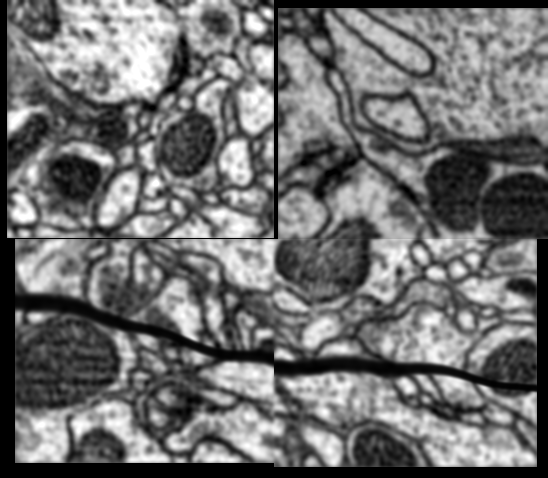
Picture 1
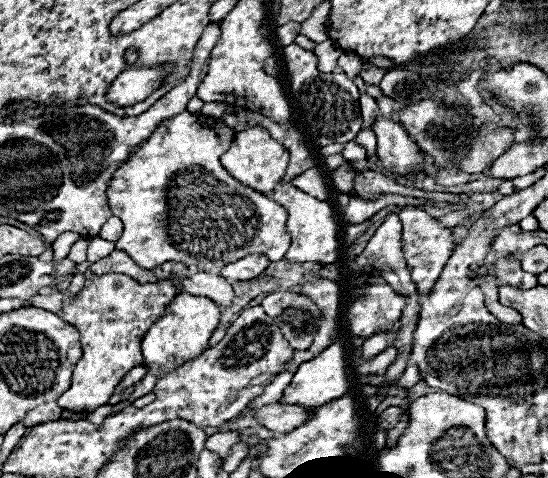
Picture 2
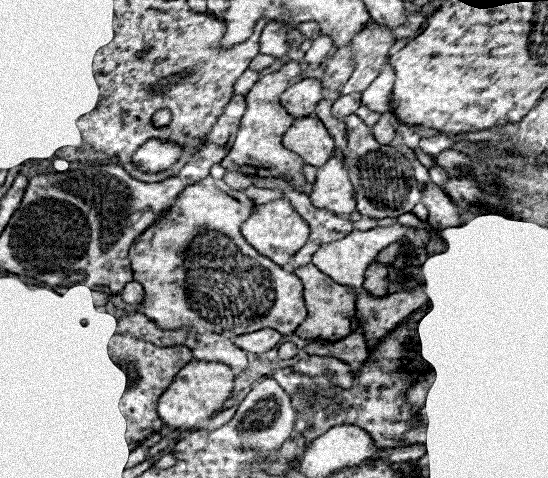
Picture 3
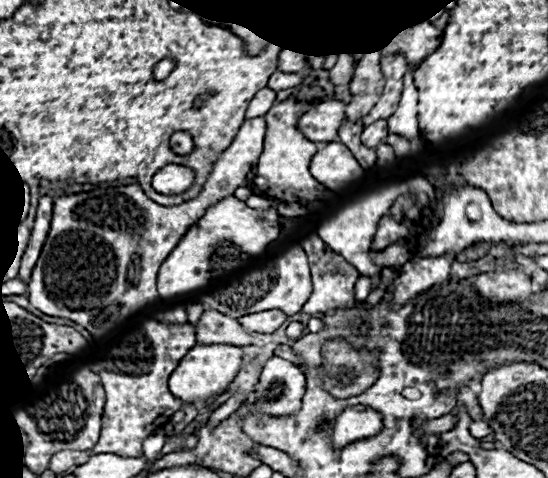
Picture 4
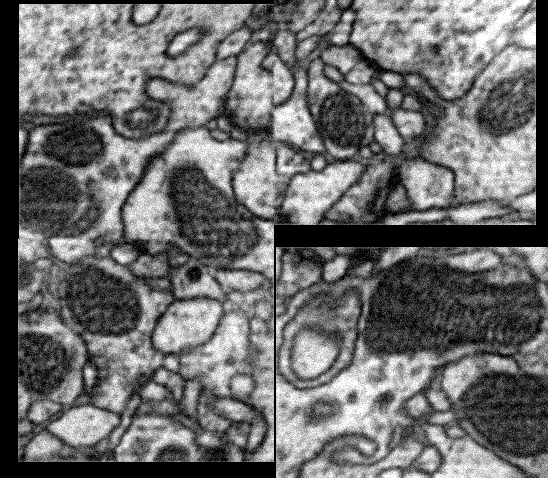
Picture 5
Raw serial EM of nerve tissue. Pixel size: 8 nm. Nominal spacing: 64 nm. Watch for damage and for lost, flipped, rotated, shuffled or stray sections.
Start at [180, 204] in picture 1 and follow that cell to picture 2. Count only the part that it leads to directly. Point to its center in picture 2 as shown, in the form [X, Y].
[342, 178]

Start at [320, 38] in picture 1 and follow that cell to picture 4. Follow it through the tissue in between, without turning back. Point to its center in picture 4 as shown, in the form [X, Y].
[264, 101]

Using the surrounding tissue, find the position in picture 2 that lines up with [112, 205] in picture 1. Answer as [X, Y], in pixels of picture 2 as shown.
[411, 164]

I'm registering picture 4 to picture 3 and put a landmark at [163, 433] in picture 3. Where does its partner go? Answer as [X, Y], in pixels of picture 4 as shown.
[177, 417]

